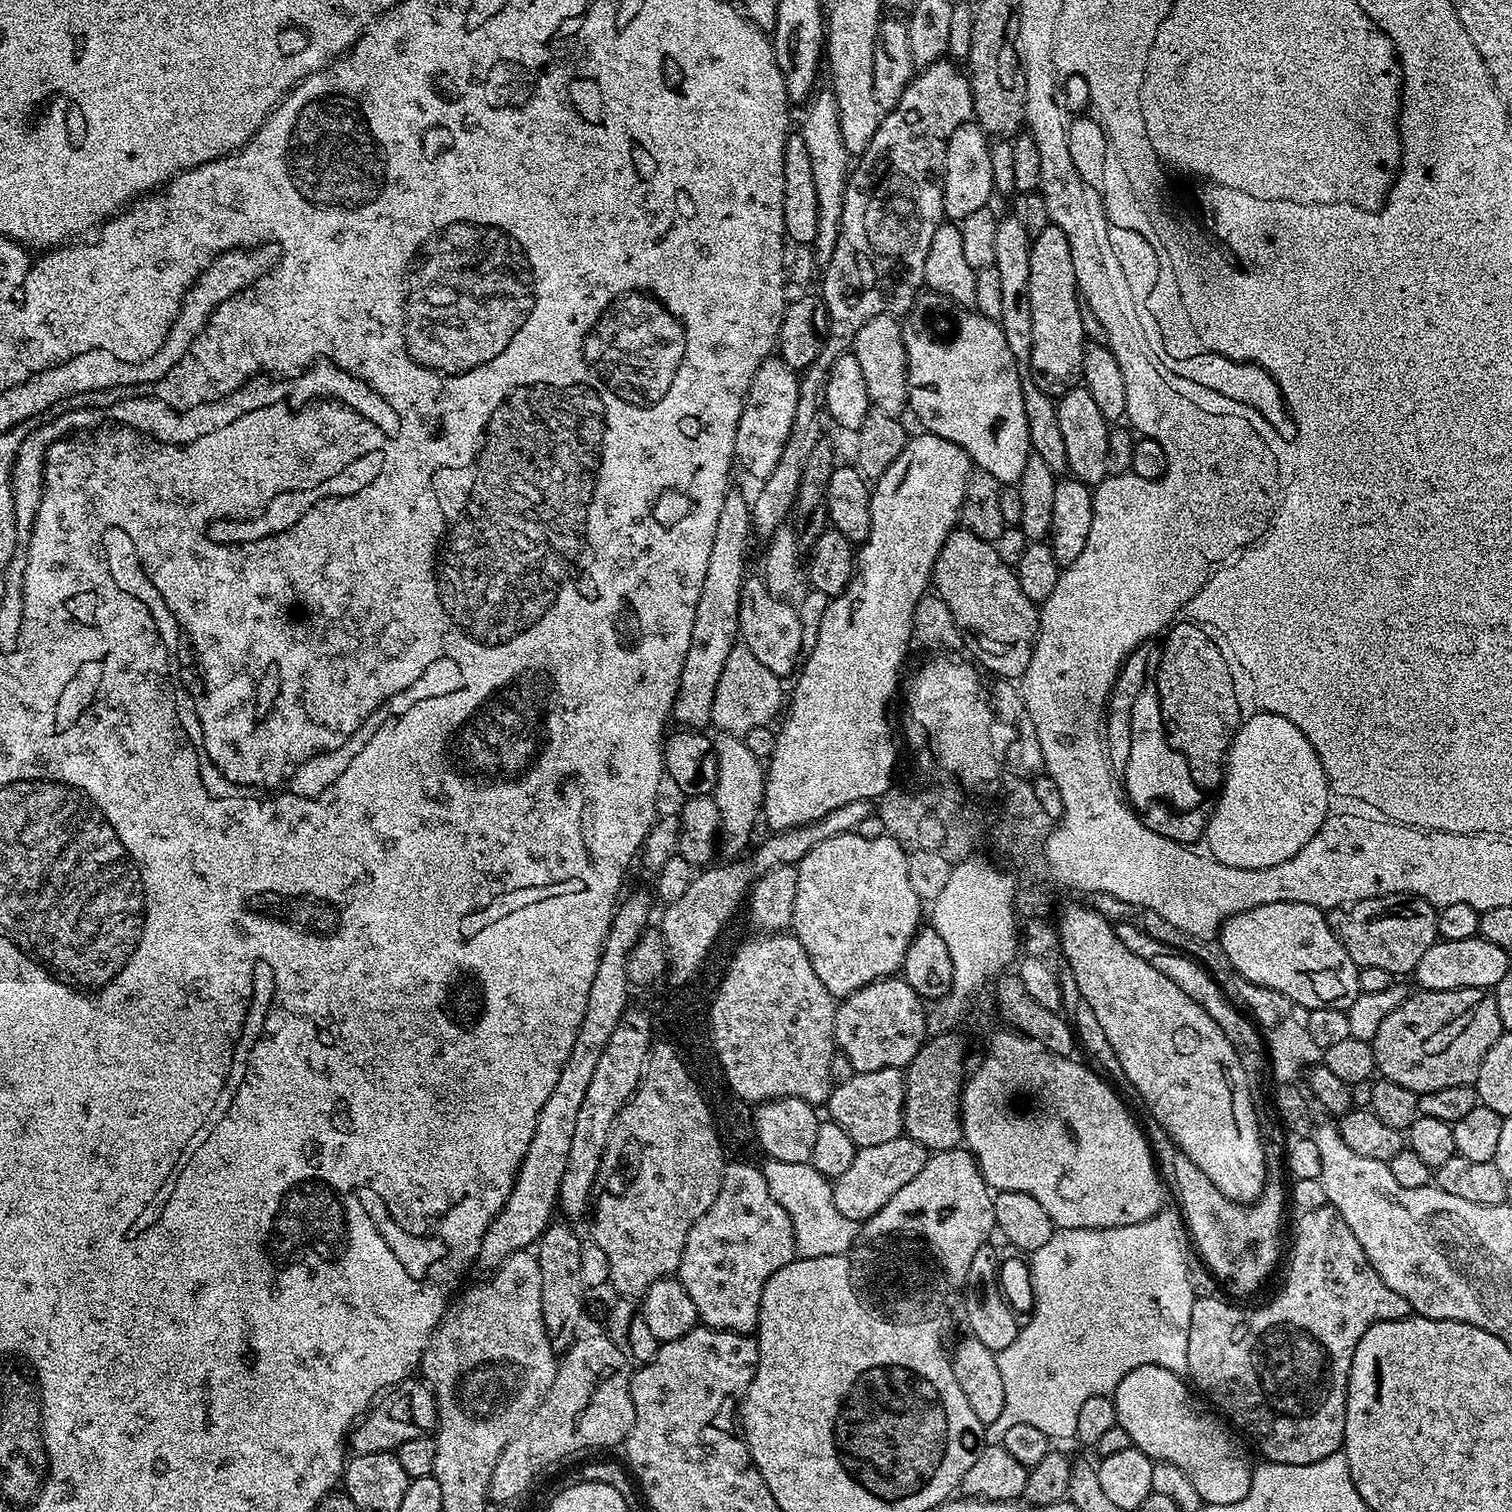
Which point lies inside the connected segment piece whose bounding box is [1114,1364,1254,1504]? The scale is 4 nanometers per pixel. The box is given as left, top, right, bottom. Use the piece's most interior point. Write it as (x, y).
(1153, 1405)

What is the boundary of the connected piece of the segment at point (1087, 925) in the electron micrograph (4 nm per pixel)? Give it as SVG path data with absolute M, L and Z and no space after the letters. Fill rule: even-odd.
M1072 904L1061 914L1060 920L1058 919L1058 931L1062 960L1073 972L1074 982L1077 983L1077 988L1080 991L1081 1001L1084 1001L1093 1010L1094 1018L1102 1026L1107 1041L1110 1042L1114 1054L1117 1055L1118 1061L1121 1063L1122 1070L1125 1071L1127 1083L1144 1099L1145 1106L1150 1110L1148 1111L1150 1116L1165 1128L1169 1138L1183 1156L1190 1158L1190 1162L1194 1162L1196 1171L1206 1174L1206 1178L1210 1178L1210 1182L1218 1190L1222 1190L1222 1194L1226 1194L1226 1198L1236 1200L1240 1204L1251 1204L1259 1200L1260 1193L1263 1192L1265 1184L1268 1183L1266 1151L1264 1152L1264 1144L1260 1141L1260 1124L1256 1121L1256 1104L1252 1101L1251 1090L1248 1089L1250 1087L1248 1075L1244 1073L1236 1048L1230 1042L1230 1038L1226 1038L1222 1026L1218 1026L1218 1022L1214 1022L1214 1018L1210 1018L1210 1014L1206 1014L1206 1010L1202 1010L1202 1006L1198 1006L1198 1002L1194 1002L1194 998L1190 998L1190 994L1178 990L1178 986L1174 982L1170 982L1170 978L1166 978L1166 974L1156 970L1152 961L1143 960L1137 954L1126 950L1116 936L1113 921L1103 911L1097 910L1095 912L1094 909L1087 908L1084 904Z

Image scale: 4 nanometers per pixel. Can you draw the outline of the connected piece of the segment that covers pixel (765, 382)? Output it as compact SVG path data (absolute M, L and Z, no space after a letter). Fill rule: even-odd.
M773 354L764 360L758 370L754 370L754 378L748 387L748 394L744 397L744 409L740 412L740 421L738 422L738 430L736 431L736 454L735 459L749 472L752 476L757 476L757 481L764 481L765 478L772 473L774 466L778 462L778 458L782 458L782 446L786 446L786 438L790 438L790 426L794 426L794 410L798 410L798 386L800 385L800 376L797 369L791 368L786 361L780 359L779 355Z

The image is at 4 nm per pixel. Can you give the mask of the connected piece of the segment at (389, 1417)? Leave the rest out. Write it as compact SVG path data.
M409 1378L393 1384L373 1403L359 1423L351 1429L346 1444L358 1456L379 1452L392 1454L398 1446L402 1446L402 1442L410 1442L410 1438L431 1433L437 1423L436 1396L432 1389L423 1379Z

